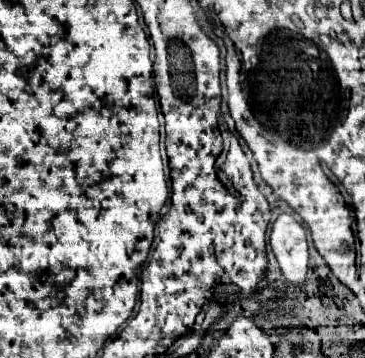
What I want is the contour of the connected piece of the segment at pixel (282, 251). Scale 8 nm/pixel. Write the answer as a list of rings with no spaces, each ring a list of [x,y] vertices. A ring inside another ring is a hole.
[[[280,215],[272,225],[270,247],[284,277],[290,283],[300,285],[306,279],[308,267],[308,243],[302,225],[296,223],[290,215]]]

